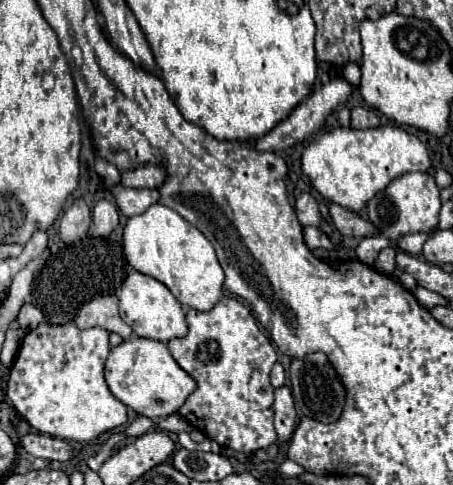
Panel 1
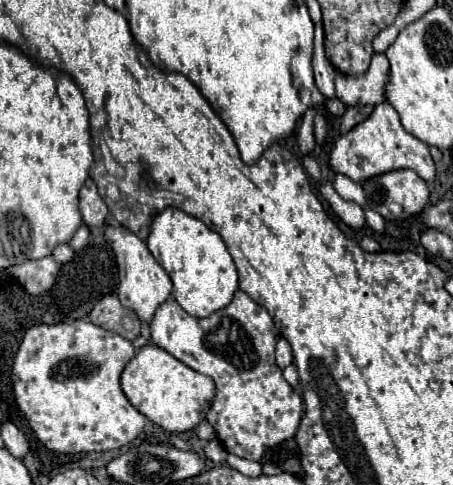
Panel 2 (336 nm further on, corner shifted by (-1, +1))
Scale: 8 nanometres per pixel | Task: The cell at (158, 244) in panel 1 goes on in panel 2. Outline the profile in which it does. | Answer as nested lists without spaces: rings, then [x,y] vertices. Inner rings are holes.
[[[168,207],[160,215],[156,215],[146,243],[156,261],[170,275],[174,283],[172,295],[186,313],[194,317],[208,317],[210,313],[224,309],[232,301],[238,289],[236,265],[222,237],[204,221],[184,213],[182,209]]]

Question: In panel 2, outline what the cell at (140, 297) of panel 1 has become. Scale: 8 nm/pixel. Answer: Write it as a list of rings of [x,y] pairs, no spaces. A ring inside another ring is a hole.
[[[108,225],[104,229],[106,241],[112,245],[114,255],[116,255],[116,267],[118,267],[118,292],[116,295],[120,303],[128,309],[132,309],[140,321],[150,323],[158,305],[162,305],[170,295],[172,295],[172,281],[168,273],[162,269],[162,265],[152,257],[148,251],[148,245],[138,239],[130,229],[124,225]]]

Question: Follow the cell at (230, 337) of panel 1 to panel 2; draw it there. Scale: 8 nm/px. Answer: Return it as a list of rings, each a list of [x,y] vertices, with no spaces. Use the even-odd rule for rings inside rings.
[[[236,291],[228,307],[204,319],[188,315],[174,299],[168,299],[156,309],[154,319],[150,321],[150,333],[152,333],[154,345],[168,351],[190,369],[210,375],[214,379],[216,397],[212,401],[210,411],[206,413],[206,419],[216,429],[216,435],[228,453],[234,453],[238,457],[252,459],[252,461],[260,461],[266,449],[292,439],[296,435],[296,429],[302,417],[302,399],[294,391],[294,387],[288,385],[288,381],[284,381],[282,369],[274,361],[276,335],[272,329],[274,329],[274,321],[268,315],[268,311],[262,305],[254,303],[244,291]]]

